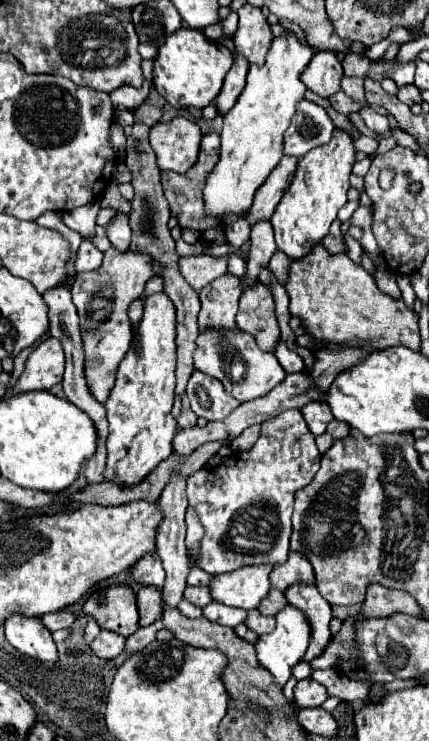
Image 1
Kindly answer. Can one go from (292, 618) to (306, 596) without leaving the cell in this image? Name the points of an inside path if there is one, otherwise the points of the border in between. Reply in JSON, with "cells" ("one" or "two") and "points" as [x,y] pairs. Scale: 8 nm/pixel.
{"cells":"two","points":[[288,603],[301,609],[306,614],[311,625],[310,644],[303,660]]}

